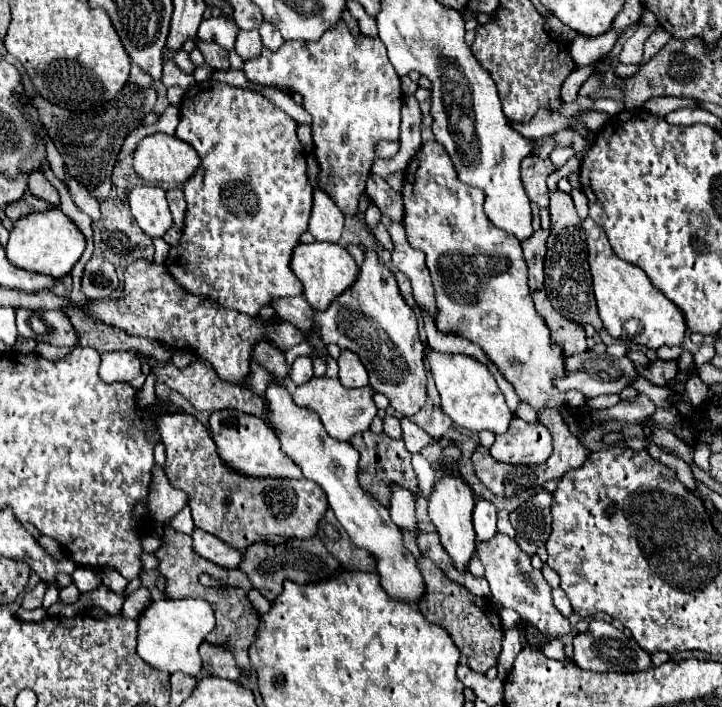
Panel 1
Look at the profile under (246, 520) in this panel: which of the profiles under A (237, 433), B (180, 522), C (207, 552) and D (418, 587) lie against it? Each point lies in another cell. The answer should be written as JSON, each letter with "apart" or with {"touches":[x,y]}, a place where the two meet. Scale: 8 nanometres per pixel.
{"A":{"touches":[239,472]},"B":{"touches":[191,515]},"C":{"touches":[219,538]},"D":{"touches":[319,487]}}

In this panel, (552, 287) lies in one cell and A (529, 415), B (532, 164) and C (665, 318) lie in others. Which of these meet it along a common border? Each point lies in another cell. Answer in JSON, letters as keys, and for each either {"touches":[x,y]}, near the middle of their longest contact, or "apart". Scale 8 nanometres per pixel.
{"A":"apart","B":{"touches":[549,199]},"C":{"touches":[591,274]}}

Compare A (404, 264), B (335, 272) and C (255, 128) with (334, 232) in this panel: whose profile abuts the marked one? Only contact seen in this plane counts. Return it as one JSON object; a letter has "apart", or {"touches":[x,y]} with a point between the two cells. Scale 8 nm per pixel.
{"A":"apart","B":{"touches":[328,241]},"C":{"touches":[311,209]}}

